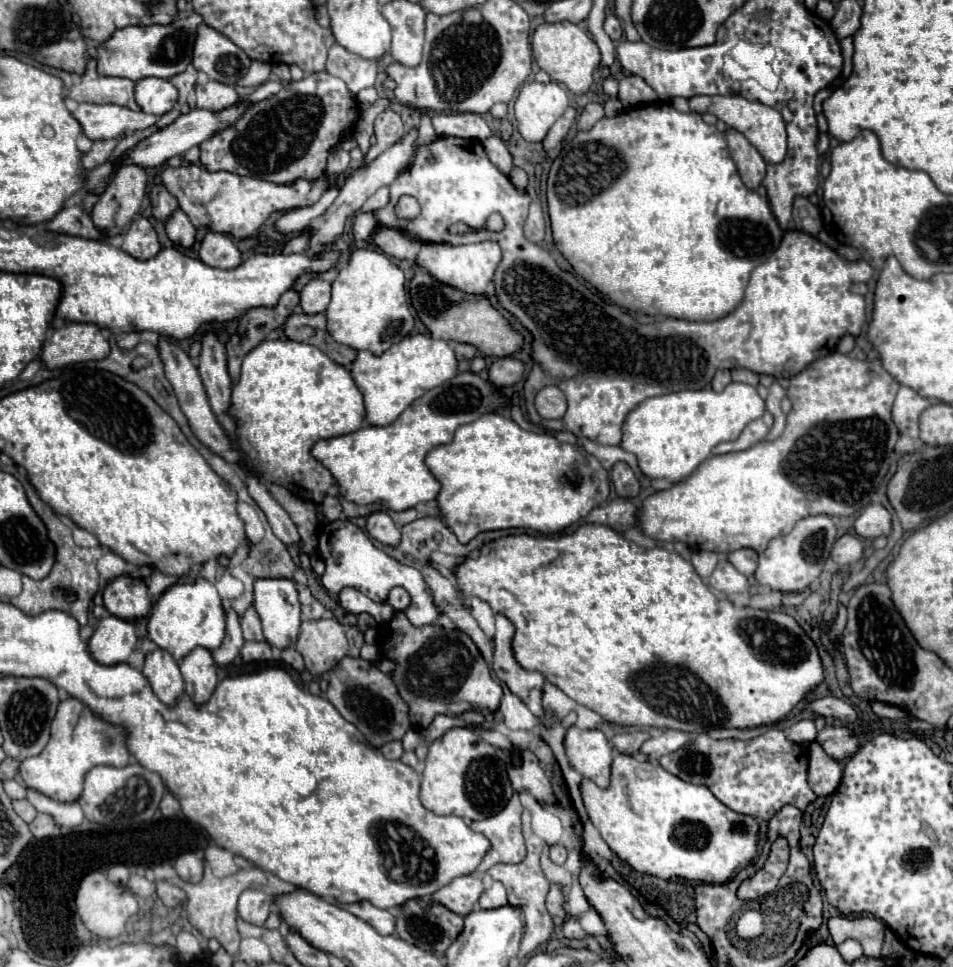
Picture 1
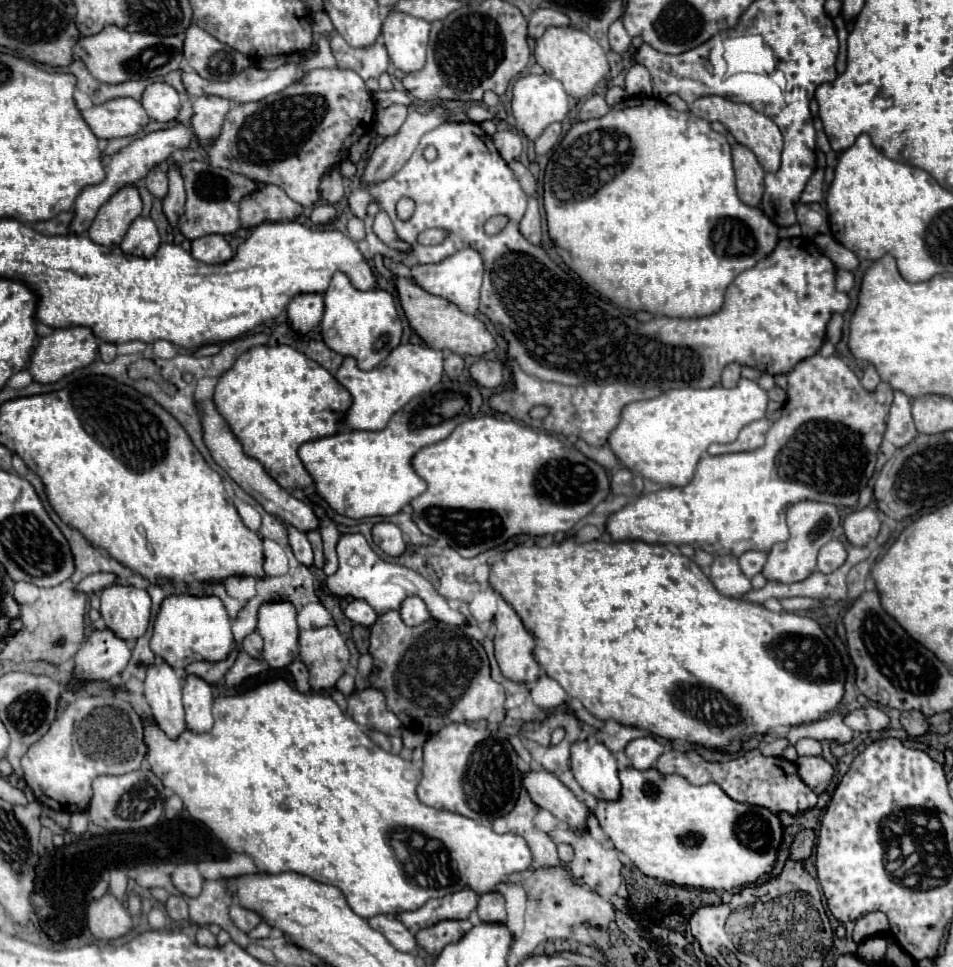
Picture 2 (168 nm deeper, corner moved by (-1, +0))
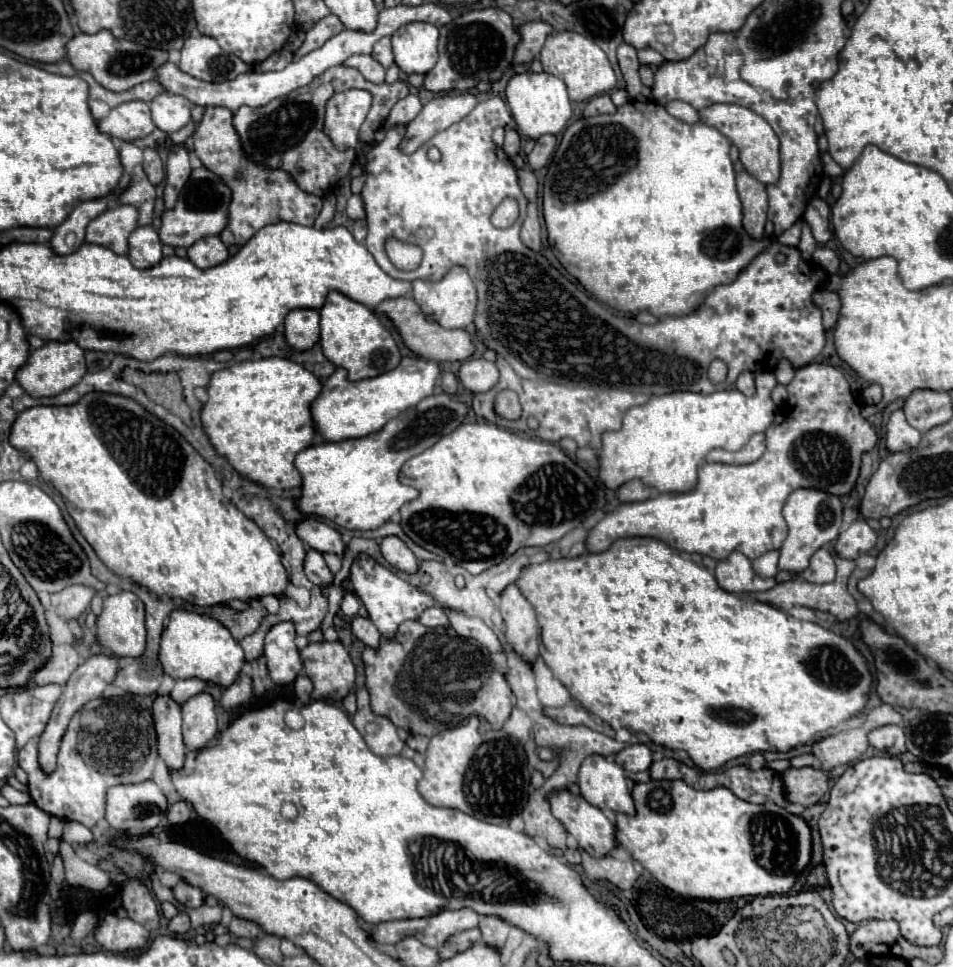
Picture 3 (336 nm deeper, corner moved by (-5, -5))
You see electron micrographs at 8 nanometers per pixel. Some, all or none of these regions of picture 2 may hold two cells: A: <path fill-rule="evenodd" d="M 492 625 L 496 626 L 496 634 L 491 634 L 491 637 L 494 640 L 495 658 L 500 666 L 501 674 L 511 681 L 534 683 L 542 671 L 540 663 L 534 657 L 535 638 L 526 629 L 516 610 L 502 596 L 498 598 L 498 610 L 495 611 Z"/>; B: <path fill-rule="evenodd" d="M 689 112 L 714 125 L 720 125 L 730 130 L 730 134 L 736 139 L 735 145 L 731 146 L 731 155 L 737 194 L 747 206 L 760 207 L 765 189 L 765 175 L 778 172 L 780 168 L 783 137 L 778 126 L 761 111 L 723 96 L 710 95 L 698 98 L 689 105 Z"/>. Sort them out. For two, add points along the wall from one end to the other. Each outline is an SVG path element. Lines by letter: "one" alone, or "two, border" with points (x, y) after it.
A: one
B: two, border (736, 143), (744, 145), (755, 156), (759, 165), (767, 172)

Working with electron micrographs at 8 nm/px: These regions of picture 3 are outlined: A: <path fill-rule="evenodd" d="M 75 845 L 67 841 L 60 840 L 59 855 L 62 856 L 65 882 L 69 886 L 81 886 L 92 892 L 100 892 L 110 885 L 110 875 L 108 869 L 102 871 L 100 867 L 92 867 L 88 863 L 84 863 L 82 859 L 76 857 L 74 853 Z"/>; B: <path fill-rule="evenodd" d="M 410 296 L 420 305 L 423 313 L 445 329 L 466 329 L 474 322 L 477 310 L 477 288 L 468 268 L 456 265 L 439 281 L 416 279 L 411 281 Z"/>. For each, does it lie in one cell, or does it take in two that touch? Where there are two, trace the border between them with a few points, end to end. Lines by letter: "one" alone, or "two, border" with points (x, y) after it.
A: one
B: one

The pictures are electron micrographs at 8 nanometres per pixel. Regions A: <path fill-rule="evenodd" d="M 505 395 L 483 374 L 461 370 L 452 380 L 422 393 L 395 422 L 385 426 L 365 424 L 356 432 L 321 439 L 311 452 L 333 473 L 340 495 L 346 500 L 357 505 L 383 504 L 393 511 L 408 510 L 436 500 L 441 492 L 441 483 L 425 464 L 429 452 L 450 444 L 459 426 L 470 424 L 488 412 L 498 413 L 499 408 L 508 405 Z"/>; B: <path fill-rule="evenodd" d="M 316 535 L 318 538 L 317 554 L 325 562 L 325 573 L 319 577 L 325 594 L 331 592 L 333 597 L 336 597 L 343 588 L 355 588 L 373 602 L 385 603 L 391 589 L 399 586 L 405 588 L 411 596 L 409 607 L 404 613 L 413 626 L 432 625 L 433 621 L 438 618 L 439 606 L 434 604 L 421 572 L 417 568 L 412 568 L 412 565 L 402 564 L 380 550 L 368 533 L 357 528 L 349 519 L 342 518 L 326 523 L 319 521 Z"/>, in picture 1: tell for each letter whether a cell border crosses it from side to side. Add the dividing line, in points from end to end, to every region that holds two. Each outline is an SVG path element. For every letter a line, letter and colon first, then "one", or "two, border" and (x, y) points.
A: one
B: one

